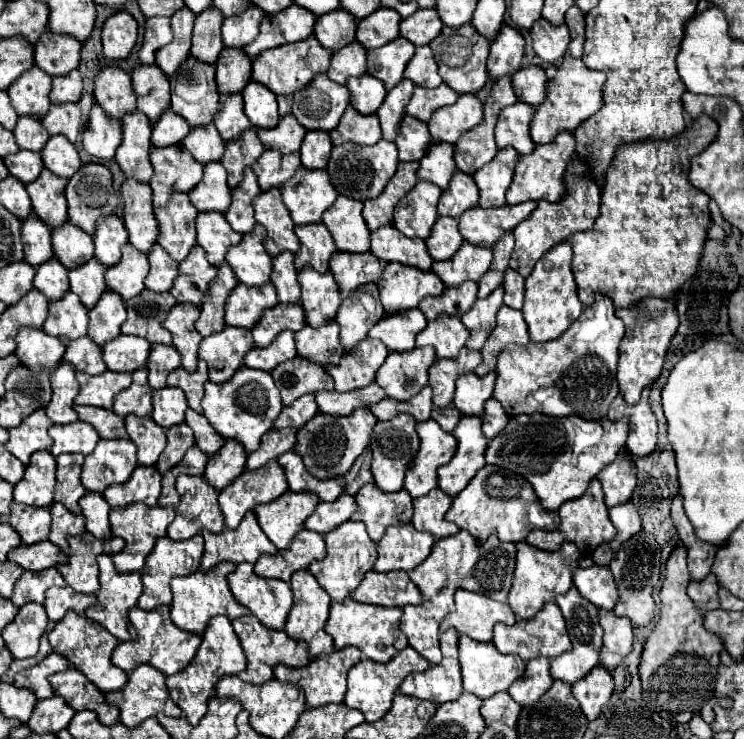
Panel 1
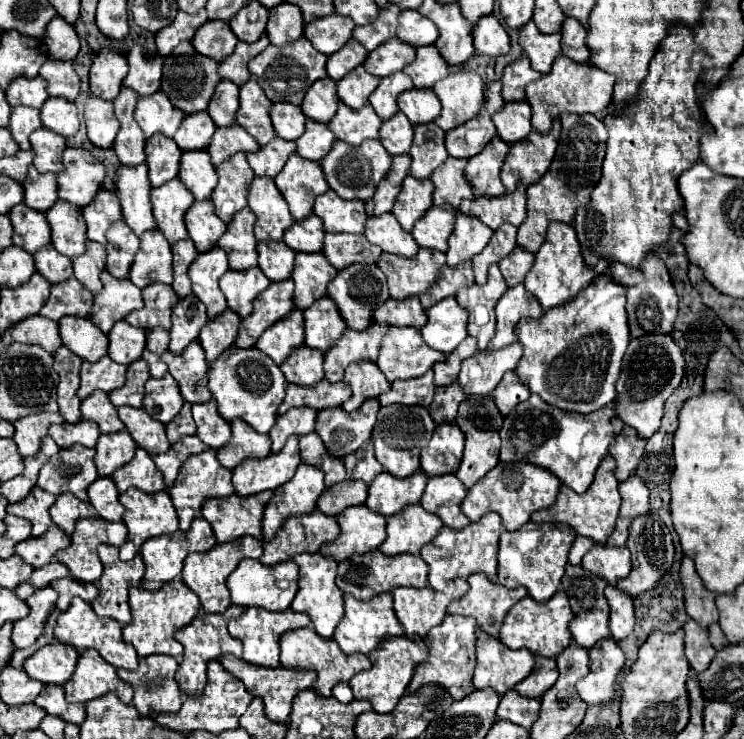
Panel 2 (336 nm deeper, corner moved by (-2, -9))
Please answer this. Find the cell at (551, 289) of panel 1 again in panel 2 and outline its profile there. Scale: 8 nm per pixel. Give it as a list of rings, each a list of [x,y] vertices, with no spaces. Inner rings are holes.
[[[554,221],[554,223],[550,223],[550,229],[546,233],[546,241],[538,249],[536,261],[534,261],[532,269],[528,271],[524,285],[540,301],[542,309],[546,311],[546,309],[552,309],[556,305],[570,301],[574,295],[578,295],[582,291],[582,287],[586,287],[590,283],[590,279],[606,273],[608,267],[610,267],[608,259],[600,259],[594,267],[586,265],[574,227]]]

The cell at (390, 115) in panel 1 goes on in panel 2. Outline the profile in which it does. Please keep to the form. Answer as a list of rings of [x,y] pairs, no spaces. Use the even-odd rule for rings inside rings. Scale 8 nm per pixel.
[[[402,71],[384,77],[384,79],[380,81],[378,89],[370,95],[370,103],[372,103],[372,107],[376,109],[378,117],[382,117],[382,121],[390,119],[390,117],[398,111],[398,103],[396,103],[398,95],[400,95],[402,91],[412,89],[412,87],[414,87],[414,85],[412,85],[410,77],[408,77],[406,73],[402,73]]]

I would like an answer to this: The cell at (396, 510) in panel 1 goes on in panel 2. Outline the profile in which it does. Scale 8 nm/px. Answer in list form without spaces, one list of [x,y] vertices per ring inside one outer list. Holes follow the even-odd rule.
[[[420,469],[404,479],[398,479],[388,471],[382,471],[370,483],[366,507],[376,513],[382,513],[384,517],[390,517],[398,513],[404,505],[418,503],[426,489],[426,483],[428,477]]]

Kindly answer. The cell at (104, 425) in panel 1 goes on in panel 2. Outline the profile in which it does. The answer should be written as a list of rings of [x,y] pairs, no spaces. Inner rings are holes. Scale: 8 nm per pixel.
[[[94,391],[90,397],[82,401],[82,417],[96,421],[100,427],[100,433],[114,433],[124,429],[116,413],[116,407],[110,405],[108,393],[102,393],[102,391]]]

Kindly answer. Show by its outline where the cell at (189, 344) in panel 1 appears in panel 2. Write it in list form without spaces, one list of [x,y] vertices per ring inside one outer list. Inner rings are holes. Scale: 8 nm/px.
[[[190,293],[190,297],[180,299],[172,309],[172,327],[170,327],[170,351],[182,353],[184,347],[198,339],[202,325],[208,323],[206,307],[202,301]]]

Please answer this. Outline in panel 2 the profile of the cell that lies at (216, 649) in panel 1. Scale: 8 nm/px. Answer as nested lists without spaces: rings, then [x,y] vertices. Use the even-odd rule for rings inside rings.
[[[234,605],[234,611],[230,609],[228,613],[216,613],[216,615],[210,615],[210,613],[202,613],[202,611],[200,611],[186,627],[182,627],[182,629],[178,629],[178,631],[174,633],[174,637],[176,637],[176,639],[182,643],[182,647],[184,647],[184,657],[182,657],[182,663],[180,663],[180,667],[178,667],[178,671],[176,671],[176,683],[178,683],[178,687],[180,687],[180,691],[182,691],[184,695],[194,695],[194,693],[200,693],[200,691],[204,689],[204,685],[206,685],[206,665],[208,665],[208,661],[220,659],[224,653],[234,653],[234,655],[242,657],[242,643],[236,641],[236,639],[228,633],[228,629],[226,629],[228,619],[232,617],[232,613],[234,613],[234,617],[238,617],[238,615],[242,613],[242,607]]]

